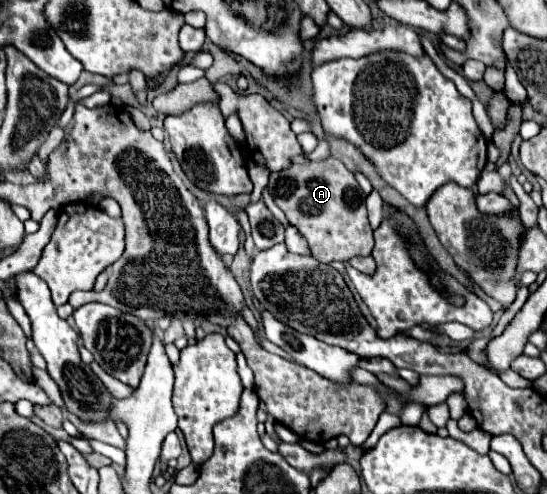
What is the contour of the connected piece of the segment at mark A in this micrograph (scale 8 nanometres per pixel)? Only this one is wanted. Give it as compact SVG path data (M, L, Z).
M328 157L308 165L290 165L278 173L270 173L266 189L274 197L274 203L286 213L290 225L308 241L312 255L320 263L346 261L372 253L374 237L366 215L366 193L342 161Z

